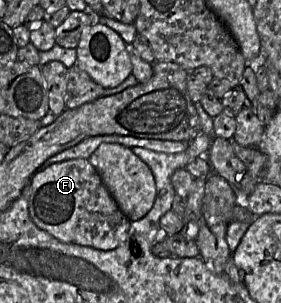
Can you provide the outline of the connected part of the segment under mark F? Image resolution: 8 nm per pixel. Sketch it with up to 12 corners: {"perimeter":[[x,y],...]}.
{"perimeter":[[88,159],[38,170],[34,224],[61,242],[113,250],[131,221]]}

